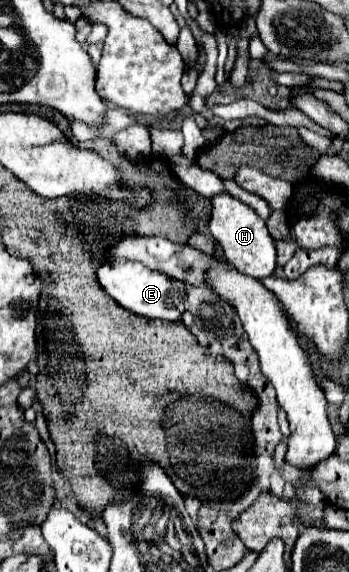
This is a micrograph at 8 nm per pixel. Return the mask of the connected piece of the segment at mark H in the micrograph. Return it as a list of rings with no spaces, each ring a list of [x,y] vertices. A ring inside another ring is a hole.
[[[230,194],[212,196],[212,214],[210,214],[210,234],[220,242],[224,258],[232,268],[242,274],[248,274],[256,280],[272,276],[276,270],[276,246],[274,238],[268,234],[266,222],[244,202]]]

